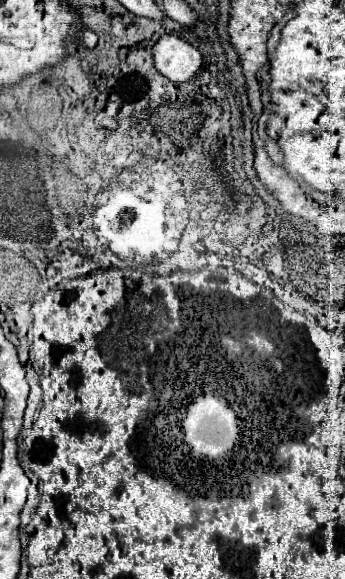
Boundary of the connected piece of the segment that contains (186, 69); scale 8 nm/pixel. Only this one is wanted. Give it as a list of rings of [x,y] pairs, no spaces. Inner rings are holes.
[[[164,34],[156,42],[156,48],[152,48],[152,58],[156,70],[172,82],[190,80],[202,64],[200,52],[186,40],[172,34]]]

